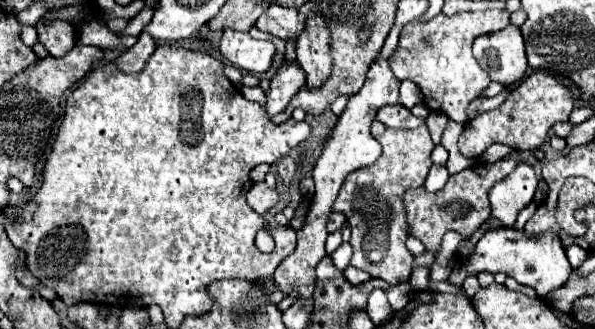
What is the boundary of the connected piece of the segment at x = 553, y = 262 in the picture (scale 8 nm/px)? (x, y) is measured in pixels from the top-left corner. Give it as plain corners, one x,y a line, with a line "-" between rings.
496,228
496,230
488,230
476,244
476,252
474,256
470,256
468,260
460,262
448,282
452,286
462,286
466,276
476,276
480,272
504,272
510,278
514,278
520,284
532,286
540,298
544,298
548,292
560,288
572,274
572,266
566,258
566,252
562,248
560,236
556,232
544,232
538,236
530,236
526,232
520,232
516,228

